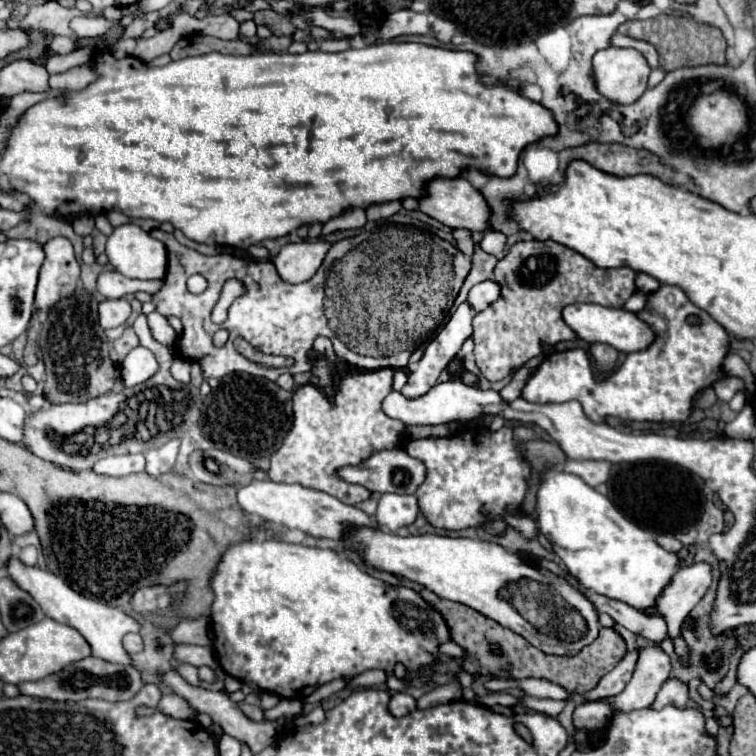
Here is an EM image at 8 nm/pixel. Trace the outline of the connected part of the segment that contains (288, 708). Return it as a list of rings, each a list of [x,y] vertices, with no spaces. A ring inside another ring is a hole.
[[[280,699],[280,703],[272,709],[266,711],[266,719],[268,721],[278,721],[282,717],[292,717],[298,715],[302,711],[302,703],[296,699]]]

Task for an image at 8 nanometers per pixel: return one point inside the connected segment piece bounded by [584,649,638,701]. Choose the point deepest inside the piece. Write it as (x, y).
(615, 681)

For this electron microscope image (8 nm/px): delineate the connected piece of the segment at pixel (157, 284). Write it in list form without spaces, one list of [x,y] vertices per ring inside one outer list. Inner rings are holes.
[[[104,271],[98,277],[98,291],[106,297],[106,299],[120,299],[126,297],[128,293],[138,293],[138,291],[146,291],[146,293],[154,293],[160,291],[162,281],[138,281],[138,279],[126,279],[122,273],[118,271]]]

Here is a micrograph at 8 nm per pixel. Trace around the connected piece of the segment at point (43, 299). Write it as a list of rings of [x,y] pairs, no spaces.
[[[54,237],[42,245],[46,259],[40,269],[36,287],[38,311],[54,307],[60,299],[74,293],[80,279],[80,265],[74,257],[72,243],[66,237]]]

